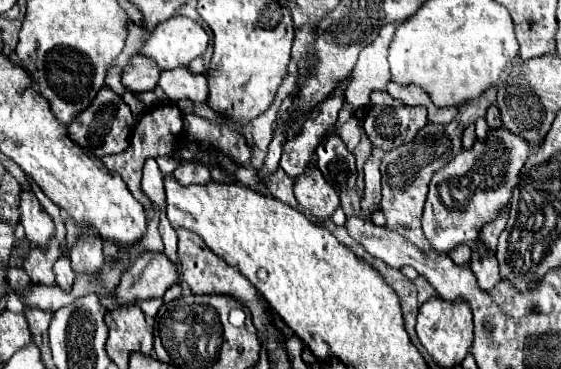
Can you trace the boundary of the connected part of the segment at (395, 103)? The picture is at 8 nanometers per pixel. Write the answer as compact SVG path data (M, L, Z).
M373 91L371 93L371 105L383 105L383 107L401 107L403 103L399 99L393 99L387 91Z

